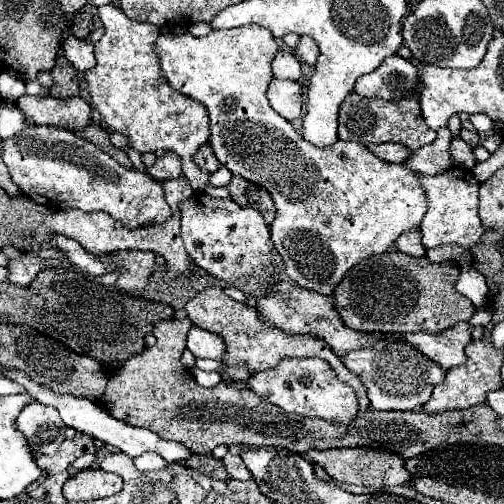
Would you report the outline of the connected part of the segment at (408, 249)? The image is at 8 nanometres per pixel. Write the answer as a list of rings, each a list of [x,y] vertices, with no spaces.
[[[409,230],[409,232],[401,234],[401,236],[397,238],[395,246],[397,246],[401,252],[409,254],[409,256],[417,256],[417,258],[425,256],[425,248],[423,248],[423,244],[421,244],[421,232],[419,232],[419,230]]]

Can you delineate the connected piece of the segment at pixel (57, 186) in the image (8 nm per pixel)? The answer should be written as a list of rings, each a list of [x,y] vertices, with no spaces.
[[[33,126],[25,128],[23,132],[15,134],[13,138],[7,138],[1,142],[1,156],[3,162],[9,168],[11,180],[15,186],[29,196],[33,202],[43,204],[51,210],[67,210],[67,208],[79,208],[85,212],[95,212],[103,210],[123,222],[127,228],[139,228],[145,224],[161,224],[161,220],[169,220],[171,208],[165,204],[163,198],[163,188],[159,182],[155,182],[149,174],[139,172],[139,170],[129,170],[117,164],[109,154],[101,152],[97,146],[91,142],[79,138],[71,130],[57,128],[57,126]]]

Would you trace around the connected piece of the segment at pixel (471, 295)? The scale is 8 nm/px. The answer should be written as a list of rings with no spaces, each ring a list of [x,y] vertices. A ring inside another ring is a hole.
[[[461,260],[461,276],[455,284],[457,292],[467,296],[475,308],[483,308],[487,300],[487,282],[485,278],[471,266],[471,260]]]

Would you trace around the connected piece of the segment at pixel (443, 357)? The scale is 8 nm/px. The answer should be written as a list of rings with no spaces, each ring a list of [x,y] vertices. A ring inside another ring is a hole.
[[[462,321],[439,334],[417,332],[417,334],[405,334],[403,338],[409,344],[417,346],[417,350],[421,350],[427,358],[441,364],[443,370],[449,370],[455,366],[463,366],[467,362],[465,346],[471,342],[471,332],[473,326],[469,322]]]

